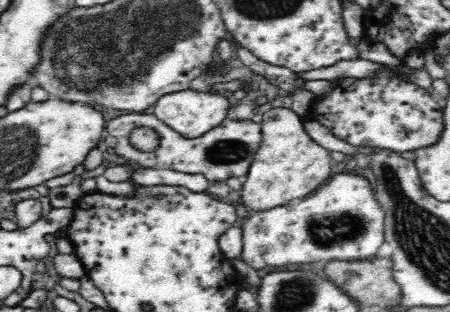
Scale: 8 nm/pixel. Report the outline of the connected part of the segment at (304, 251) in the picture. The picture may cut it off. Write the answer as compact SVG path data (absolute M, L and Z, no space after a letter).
M352 172L336 174L330 182L319 188L312 197L300 201L291 201L288 204L260 211L242 219L241 226L241 255L245 263L253 266L261 273L278 269L281 265L309 265L317 261L356 260L367 259L375 255L381 247L383 239L383 210L379 208L373 189L367 179Z

